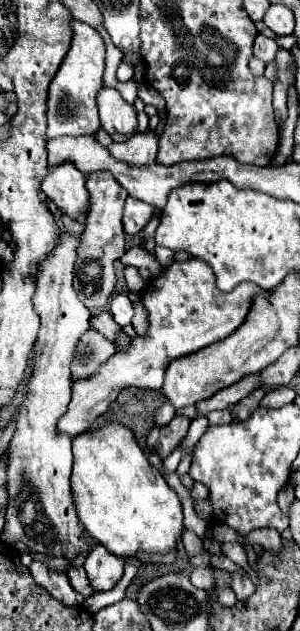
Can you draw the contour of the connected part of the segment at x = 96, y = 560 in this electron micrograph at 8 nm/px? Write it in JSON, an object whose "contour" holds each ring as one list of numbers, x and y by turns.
{"contour":[[95,545,93,551,87,555,83,569,95,591,109,591,123,575,123,557,115,557,103,545]]}

